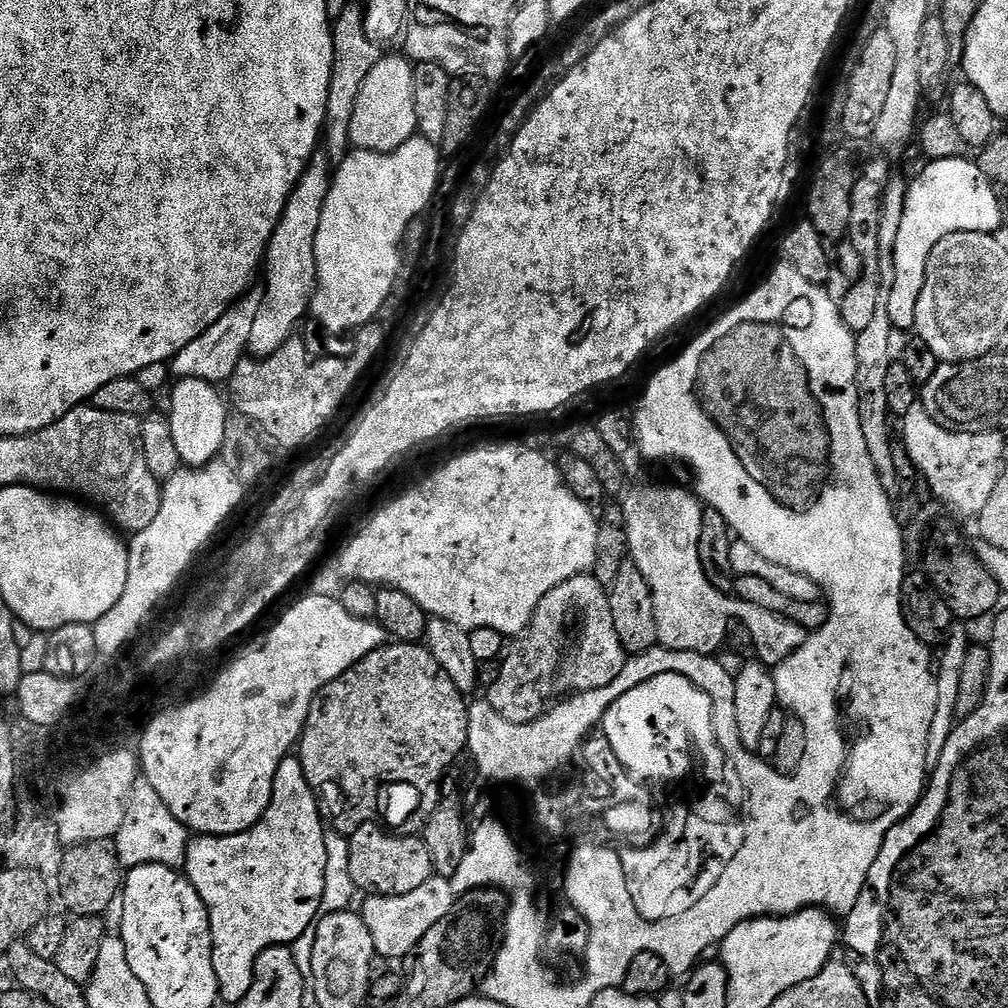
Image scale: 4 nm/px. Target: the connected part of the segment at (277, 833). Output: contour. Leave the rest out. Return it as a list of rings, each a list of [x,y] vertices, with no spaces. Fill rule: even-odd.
[[[289,754],[278,766],[278,774],[274,774],[270,806],[253,828],[229,836],[196,834],[188,841],[188,858],[183,871],[190,874],[194,890],[208,907],[214,974],[223,1003],[225,1000],[232,1006],[239,1006],[252,985],[256,959],[267,948],[293,945],[321,915],[320,903],[326,880],[326,824],[318,800],[316,804],[316,795],[304,777],[299,759]]]

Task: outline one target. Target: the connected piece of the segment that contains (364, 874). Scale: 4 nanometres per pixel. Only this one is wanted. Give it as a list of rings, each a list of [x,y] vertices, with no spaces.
[[[364,822],[349,839],[350,877],[355,887],[368,896],[401,896],[418,890],[434,873],[426,842],[419,835],[404,836],[385,830],[379,823]]]

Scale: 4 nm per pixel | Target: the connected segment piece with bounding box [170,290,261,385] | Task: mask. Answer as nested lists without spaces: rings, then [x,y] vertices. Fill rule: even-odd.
[[[249,290],[236,303],[231,304],[226,314],[222,314],[222,318],[214,322],[214,326],[207,328],[198,338],[194,338],[194,342],[190,342],[190,346],[186,346],[178,355],[172,357],[171,375],[182,380],[186,378],[207,380],[214,385],[231,380],[238,362],[245,359],[248,352],[250,333],[253,329],[254,316],[258,313],[260,297],[259,291]]]

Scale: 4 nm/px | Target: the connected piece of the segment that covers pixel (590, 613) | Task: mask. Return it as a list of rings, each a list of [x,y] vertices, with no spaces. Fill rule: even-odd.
[[[585,574],[554,586],[538,602],[527,632],[511,641],[499,661],[500,673],[486,693],[490,706],[502,718],[516,724],[529,723],[545,713],[548,699],[563,684],[572,688],[573,693],[599,690],[622,674],[626,653],[622,642],[618,642],[618,630],[614,630],[608,594],[607,587],[600,585],[592,574]],[[572,612],[580,619],[580,637],[576,649],[564,660],[564,624],[571,622]]]

